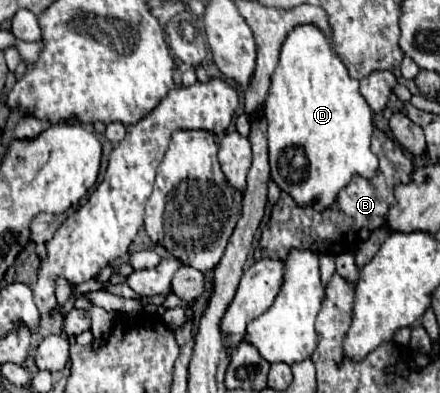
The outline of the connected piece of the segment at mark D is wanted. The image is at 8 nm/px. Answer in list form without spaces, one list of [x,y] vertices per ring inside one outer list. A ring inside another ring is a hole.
[[[299,24],[287,34],[281,46],[279,64],[271,78],[271,90],[263,114],[267,120],[271,178],[281,190],[287,190],[299,206],[315,200],[315,210],[325,210],[335,202],[339,190],[343,190],[353,176],[367,180],[375,176],[379,162],[369,148],[373,134],[373,110],[359,94],[359,80],[349,76],[345,62],[333,52],[329,38],[315,24]]]

